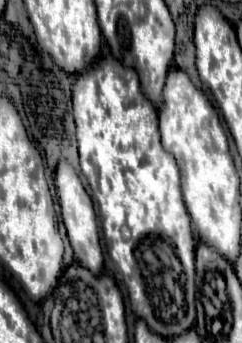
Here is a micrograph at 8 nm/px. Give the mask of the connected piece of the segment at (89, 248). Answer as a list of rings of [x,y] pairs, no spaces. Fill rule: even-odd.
[[[63,160],[59,162],[57,170],[55,170],[55,186],[57,186],[57,194],[59,194],[59,202],[61,202],[61,216],[63,216],[63,224],[67,228],[67,236],[69,242],[75,250],[75,258],[93,274],[99,274],[103,268],[103,252],[101,252],[101,244],[99,244],[99,228],[97,228],[97,216],[95,216],[95,208],[93,208],[93,200],[91,196],[85,192],[75,168]]]

